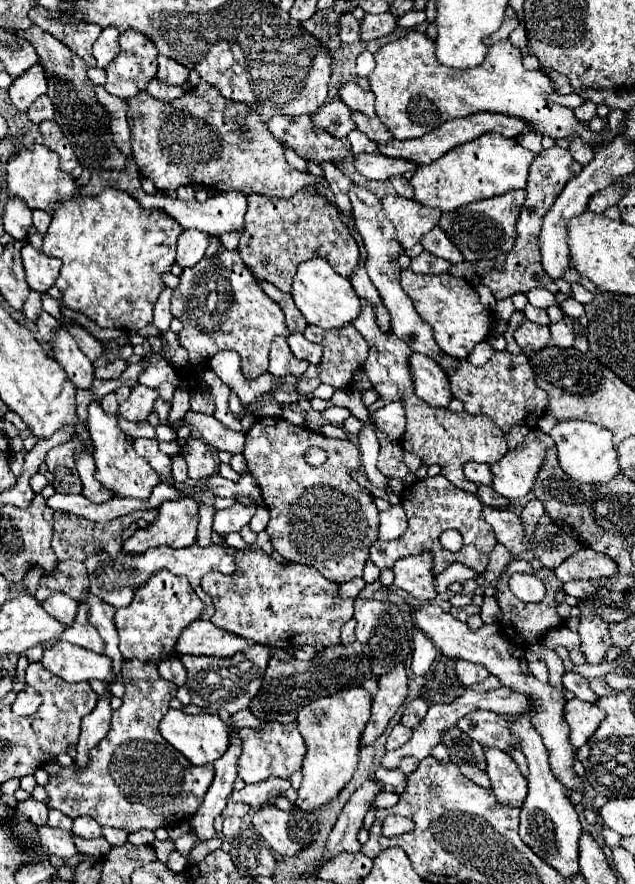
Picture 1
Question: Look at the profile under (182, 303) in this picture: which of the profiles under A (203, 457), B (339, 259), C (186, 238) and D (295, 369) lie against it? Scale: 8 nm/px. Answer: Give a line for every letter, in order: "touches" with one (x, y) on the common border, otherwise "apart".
A: apart
B: touches (247, 265)
C: touches (195, 264)
D: touches (269, 349)

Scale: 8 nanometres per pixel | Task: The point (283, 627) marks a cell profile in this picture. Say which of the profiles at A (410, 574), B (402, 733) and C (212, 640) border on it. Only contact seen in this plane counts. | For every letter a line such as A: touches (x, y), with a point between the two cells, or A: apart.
A: apart
B: apart
C: touches (231, 633)

